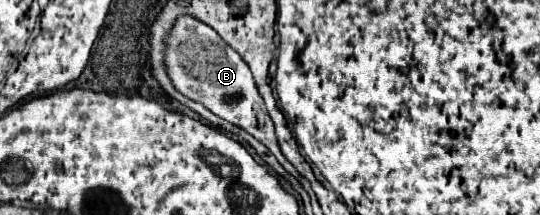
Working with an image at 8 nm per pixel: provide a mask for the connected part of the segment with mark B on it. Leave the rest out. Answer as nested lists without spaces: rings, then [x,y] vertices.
[[[178,17],[178,21],[172,27],[172,33],[166,39],[166,65],[168,75],[174,83],[174,87],[186,95],[188,99],[202,103],[206,109],[210,109],[214,115],[222,117],[224,121],[242,127],[252,137],[256,137],[260,143],[268,147],[268,151],[278,159],[278,163],[294,175],[306,191],[310,191],[310,183],[296,173],[296,169],[286,161],[286,157],[280,153],[280,147],[276,143],[274,135],[274,123],[266,111],[264,99],[260,97],[252,73],[248,65],[242,61],[242,57],[206,23],[194,19],[194,17]]]

